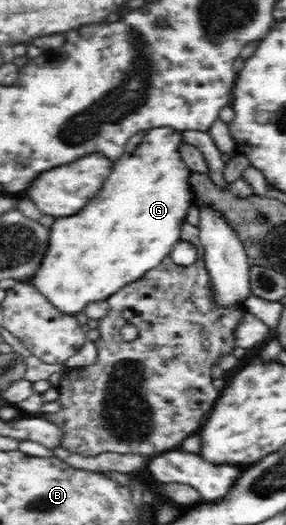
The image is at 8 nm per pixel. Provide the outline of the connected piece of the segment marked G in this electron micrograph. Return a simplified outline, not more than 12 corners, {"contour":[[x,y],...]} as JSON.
{"contour":[[155,127],[26,283],[83,315],[159,265],[195,201]]}

